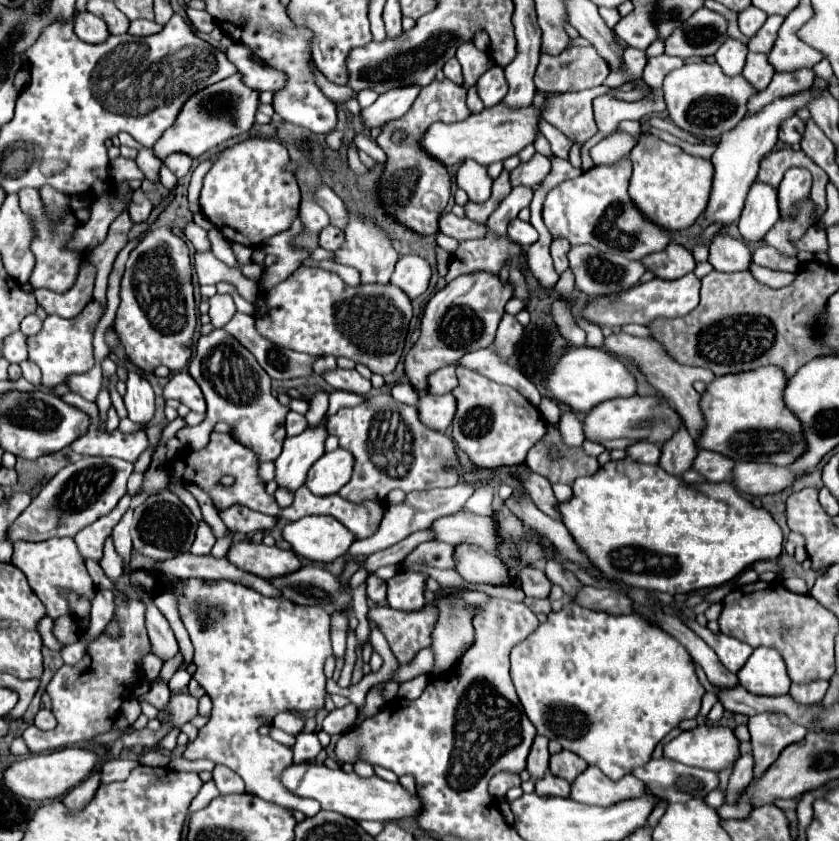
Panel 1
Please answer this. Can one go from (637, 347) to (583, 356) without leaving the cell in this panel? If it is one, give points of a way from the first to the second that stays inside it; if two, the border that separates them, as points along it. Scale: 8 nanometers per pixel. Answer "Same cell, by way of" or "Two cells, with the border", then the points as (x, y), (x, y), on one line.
Two cells, with the border (603, 349), (607, 350), (608, 352), (614, 353), (616, 356), (619, 356), (621, 359), (625, 360), (628, 363)

